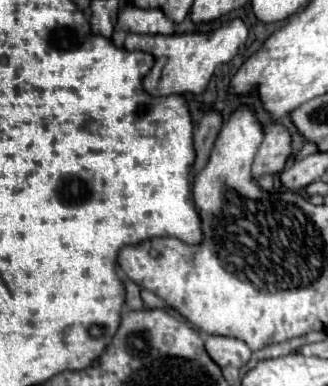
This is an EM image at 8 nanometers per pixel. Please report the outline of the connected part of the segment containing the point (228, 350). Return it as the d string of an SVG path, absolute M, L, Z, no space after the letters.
M207 336L205 338L205 350L223 368L225 366L243 368L251 360L249 346L245 342L241 342L241 340L237 340L237 338Z

